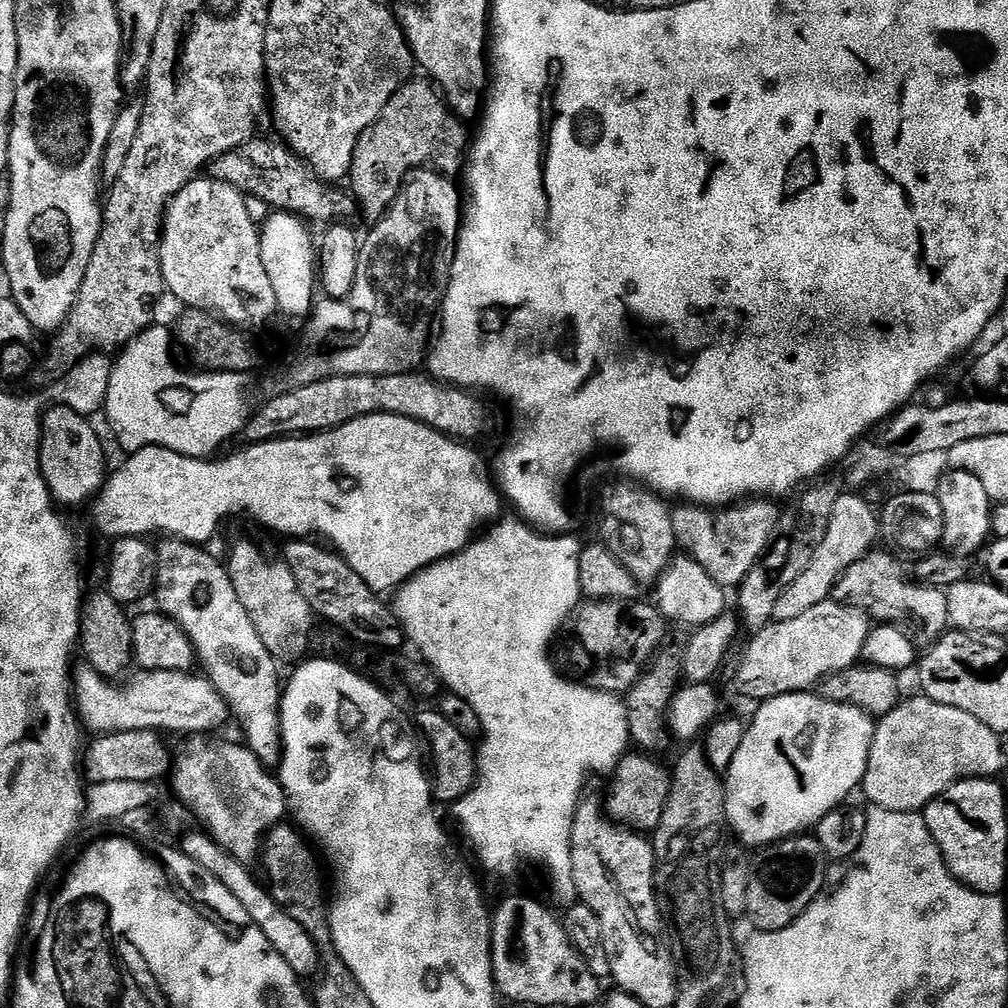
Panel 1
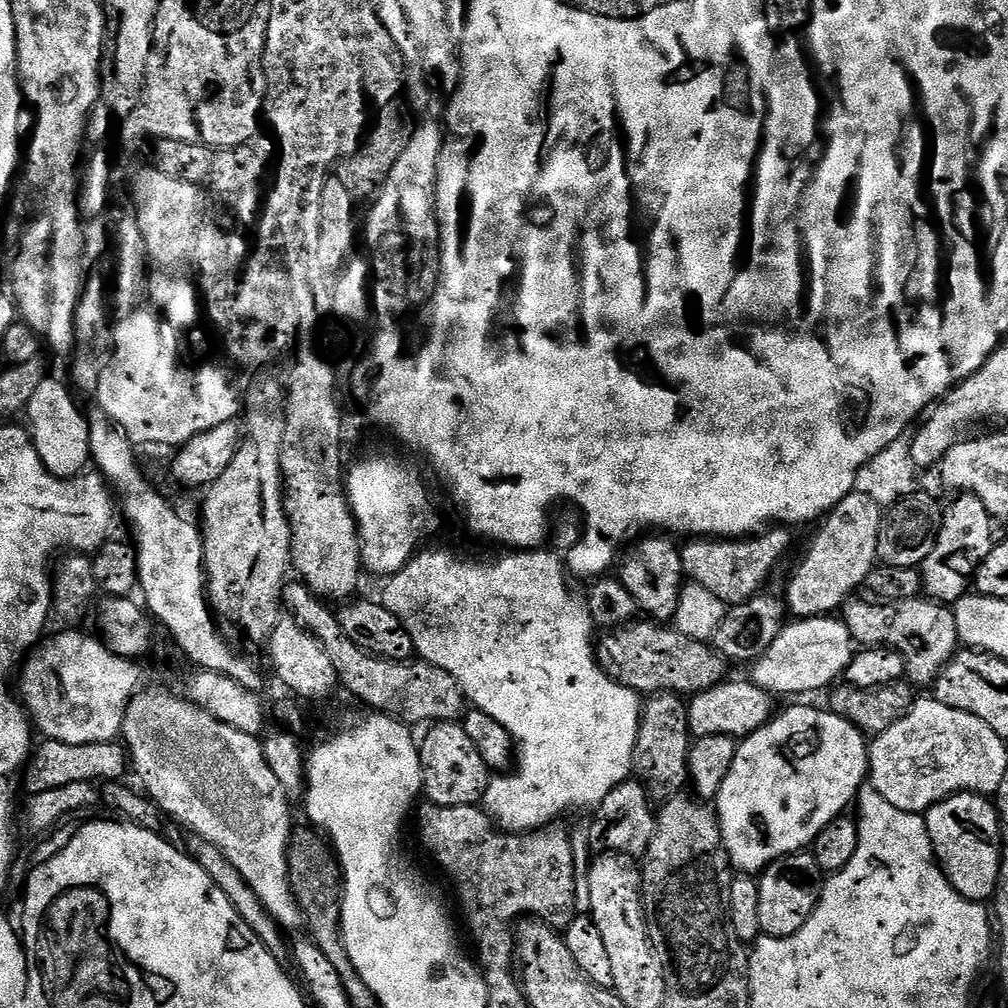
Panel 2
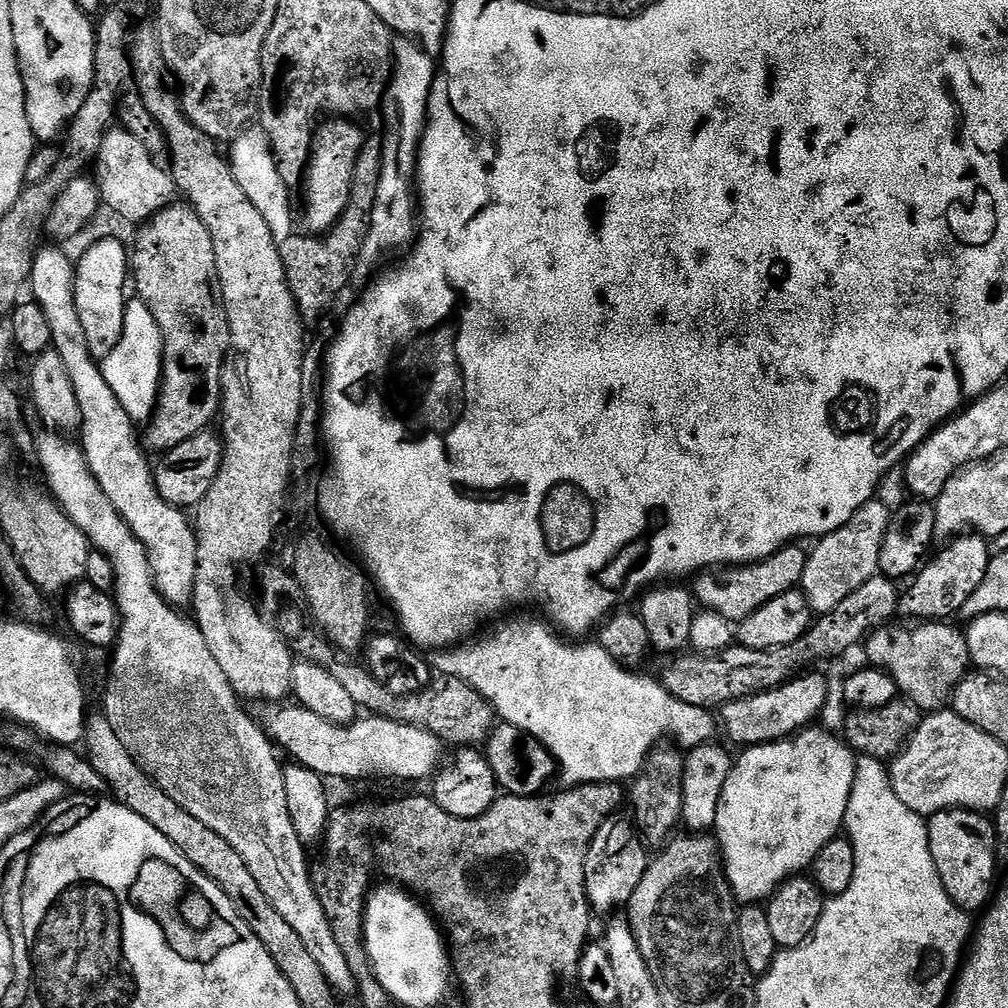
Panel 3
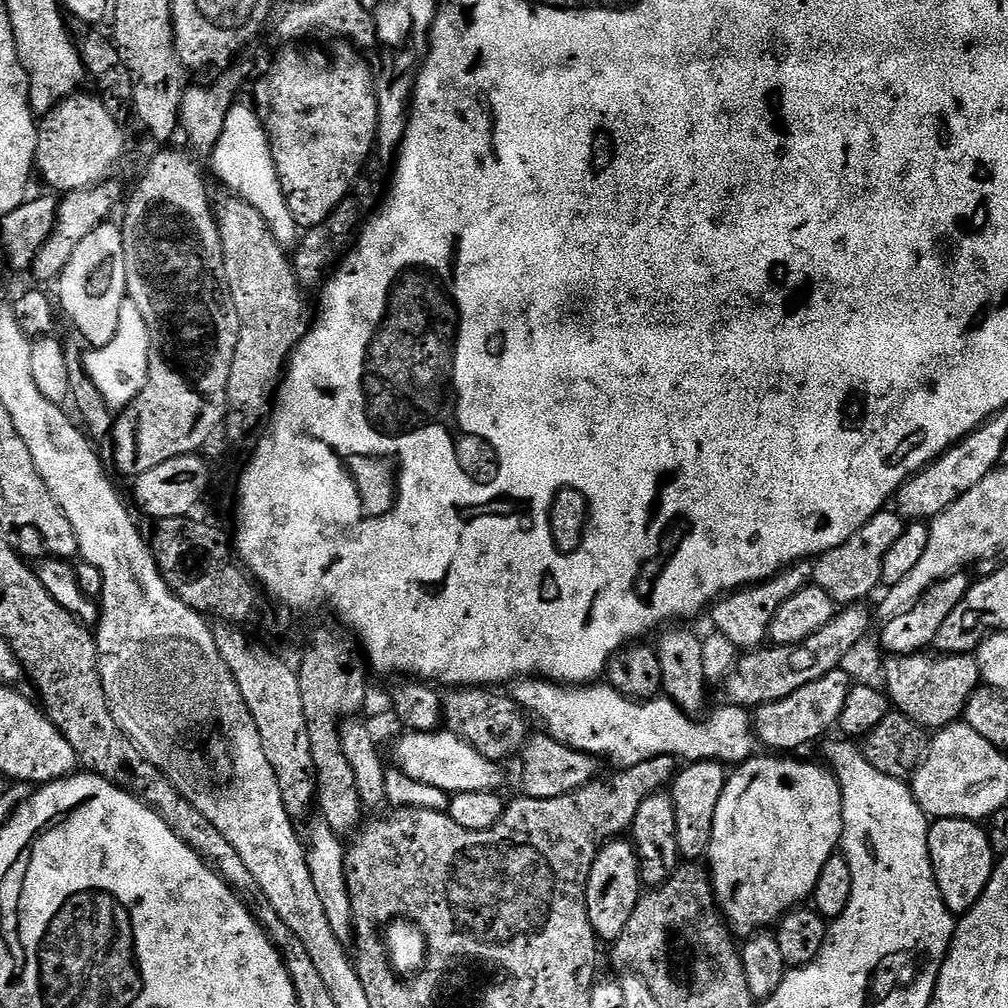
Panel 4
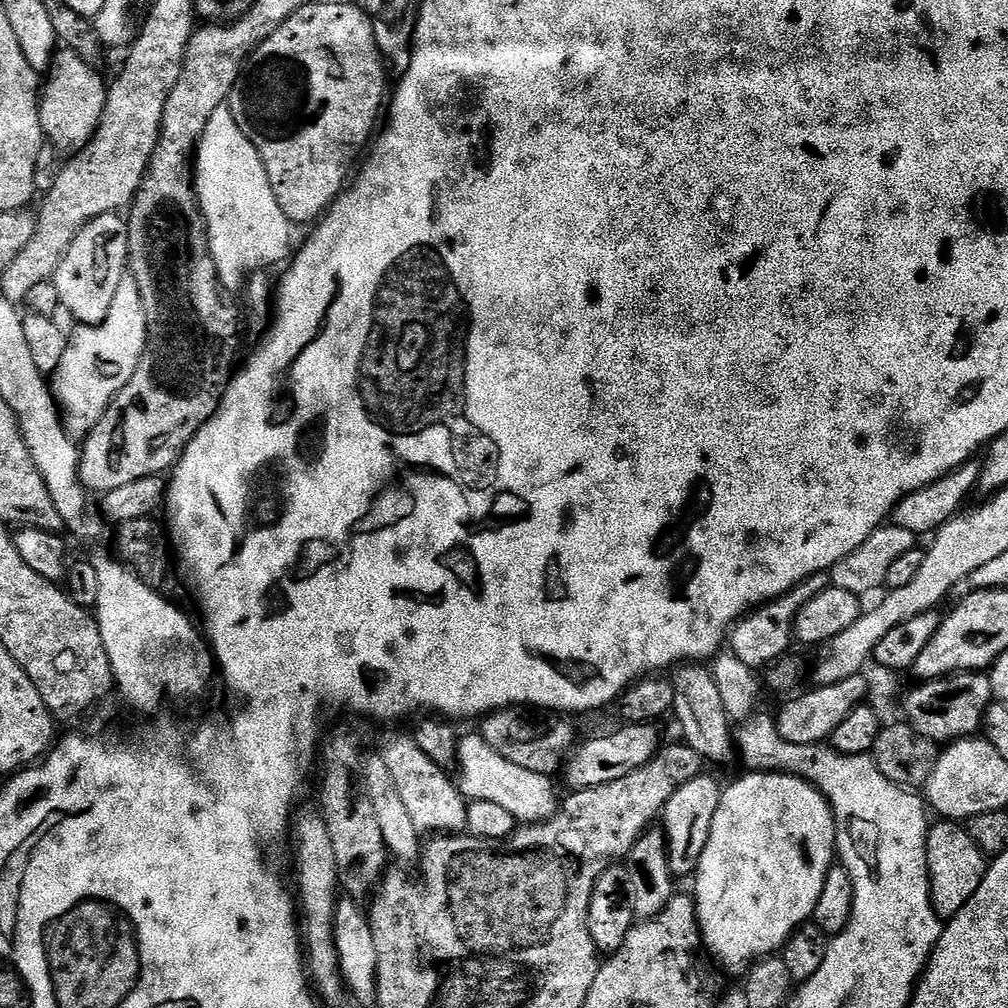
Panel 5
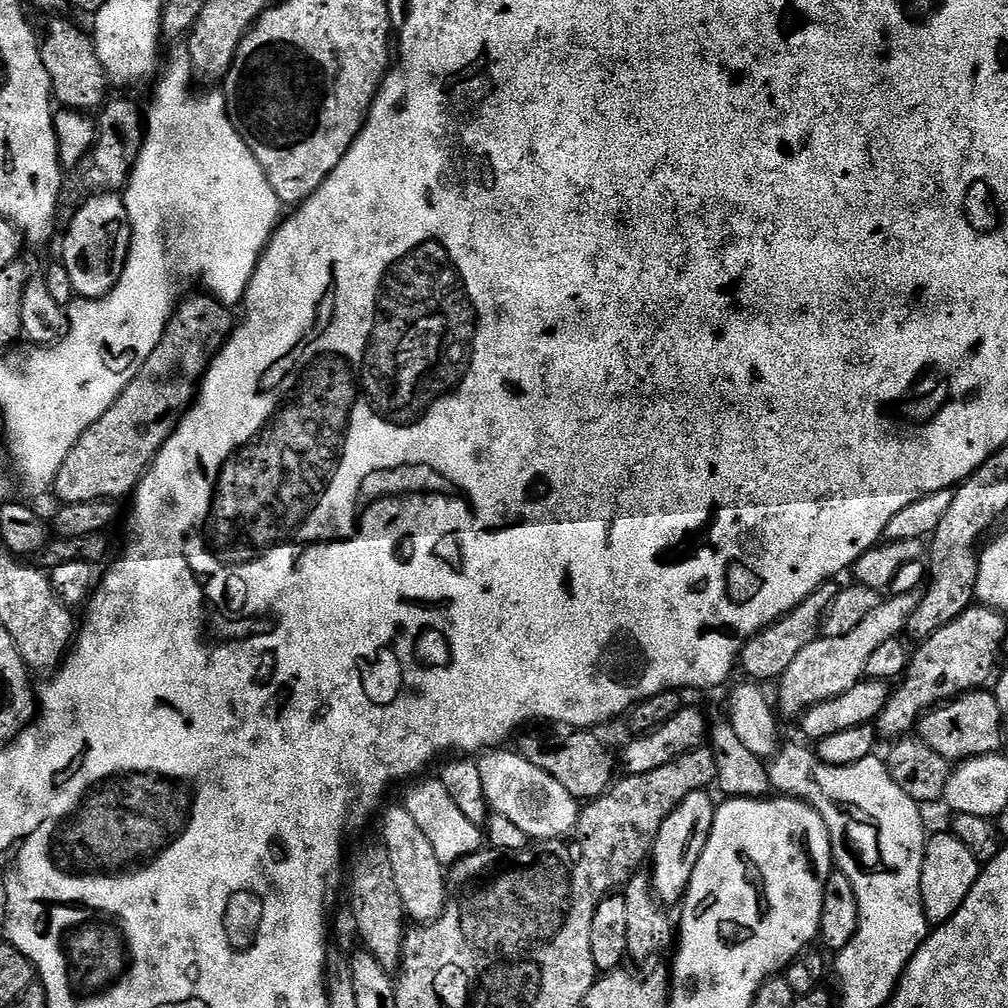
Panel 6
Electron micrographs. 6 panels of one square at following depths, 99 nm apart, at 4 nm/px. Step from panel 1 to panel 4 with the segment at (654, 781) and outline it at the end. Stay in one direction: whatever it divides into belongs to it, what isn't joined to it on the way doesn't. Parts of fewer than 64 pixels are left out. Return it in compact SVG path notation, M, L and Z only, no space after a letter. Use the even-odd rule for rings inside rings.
M631 839L609 840L596 853L596 861L590 870L590 878L586 882L586 902L583 906L588 912L590 926L601 941L614 942L620 937L622 930L626 930L630 922L630 914L634 914L634 906L638 906L641 895L638 858Z

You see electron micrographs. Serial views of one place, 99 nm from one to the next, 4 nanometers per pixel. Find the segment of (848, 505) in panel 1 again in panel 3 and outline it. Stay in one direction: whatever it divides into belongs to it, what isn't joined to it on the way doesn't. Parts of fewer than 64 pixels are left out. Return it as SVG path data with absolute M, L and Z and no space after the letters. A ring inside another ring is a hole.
M874 498L858 509L854 518L846 522L846 526L819 537L813 543L816 545L808 552L806 570L800 579L800 588L813 613L823 614L834 610L834 606L854 594L858 586L863 586L865 582L870 582L870 578L878 575L882 558L882 538L886 538L886 526L891 517L892 512L886 505L880 499Z

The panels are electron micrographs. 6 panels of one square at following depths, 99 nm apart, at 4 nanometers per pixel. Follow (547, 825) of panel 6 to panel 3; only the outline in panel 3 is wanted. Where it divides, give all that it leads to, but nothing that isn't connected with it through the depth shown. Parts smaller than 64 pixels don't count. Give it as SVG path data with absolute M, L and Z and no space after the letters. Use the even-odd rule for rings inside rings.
M291 703L273 707L276 709L268 716L266 731L281 749L284 747L292 754L291 759L295 763L314 770L319 776L337 776L340 780L358 780L362 776L386 776L390 780L428 780L441 767L440 755L446 751L445 745L424 728L415 728L409 724L387 720L384 716L371 714L365 715L365 720L357 718L349 725L335 724L310 710L301 708L299 703Z

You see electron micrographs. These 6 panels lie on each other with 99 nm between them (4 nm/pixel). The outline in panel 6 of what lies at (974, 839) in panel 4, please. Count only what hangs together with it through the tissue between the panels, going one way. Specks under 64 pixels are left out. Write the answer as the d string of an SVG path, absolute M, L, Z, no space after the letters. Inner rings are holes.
M944 830L937 836L929 835L924 845L924 861L922 862L922 906L929 925L939 926L947 922L966 902L966 894L974 890L974 882L978 882L982 871L980 861L974 858L970 849L951 831Z

